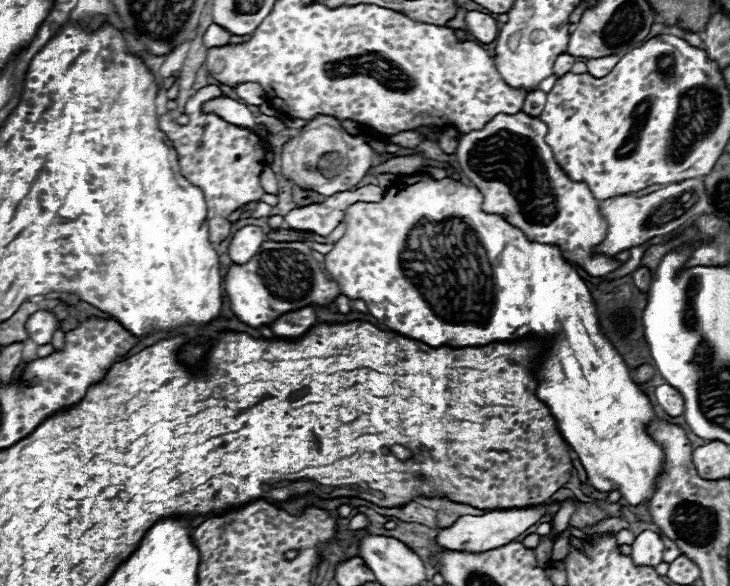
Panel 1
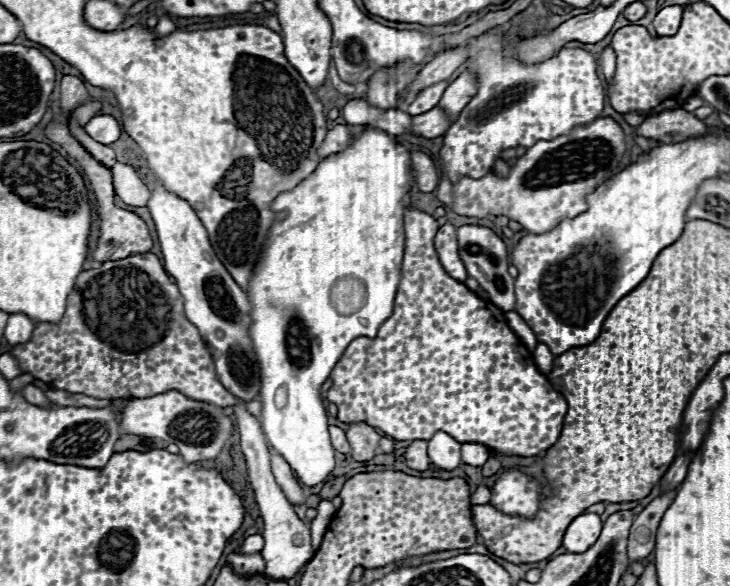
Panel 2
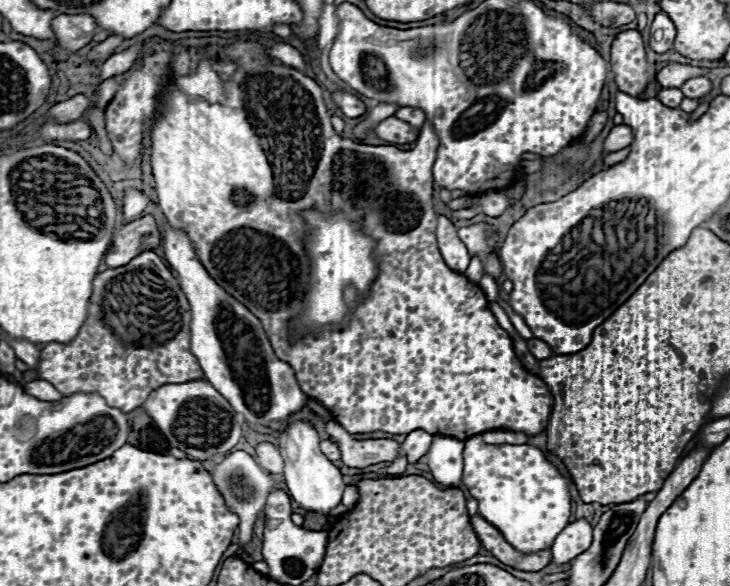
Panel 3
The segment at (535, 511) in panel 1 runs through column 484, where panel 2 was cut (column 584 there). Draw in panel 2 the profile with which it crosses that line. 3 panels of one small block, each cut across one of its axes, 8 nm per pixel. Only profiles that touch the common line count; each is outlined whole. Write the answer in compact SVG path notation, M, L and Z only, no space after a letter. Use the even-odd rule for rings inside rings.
M596 512L580 514L570 522L562 544L566 546L568 552L584 552L598 540L600 528L602 528L600 514Z

